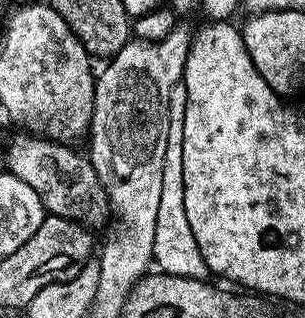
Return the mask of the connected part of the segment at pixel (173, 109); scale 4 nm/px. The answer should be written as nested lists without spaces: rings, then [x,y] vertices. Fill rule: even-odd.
[[[173,85],[173,93],[169,97],[169,141],[165,141],[165,169],[161,169],[161,202],[157,209],[157,233],[153,233],[153,263],[162,274],[206,280],[209,272],[205,265],[205,257],[201,257],[201,249],[197,249],[197,237],[193,237],[193,229],[189,229],[189,216],[185,214],[185,173],[183,172],[183,126],[185,125],[185,109],[187,108],[187,90],[185,85]]]

